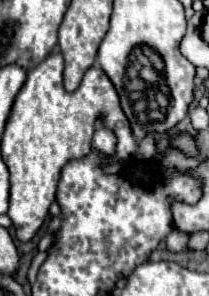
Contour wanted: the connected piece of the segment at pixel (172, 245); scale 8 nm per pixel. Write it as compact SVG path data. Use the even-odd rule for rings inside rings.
M172 230L166 236L166 250L168 252L182 252L186 248L186 242L188 242L188 234L178 232L178 230Z

